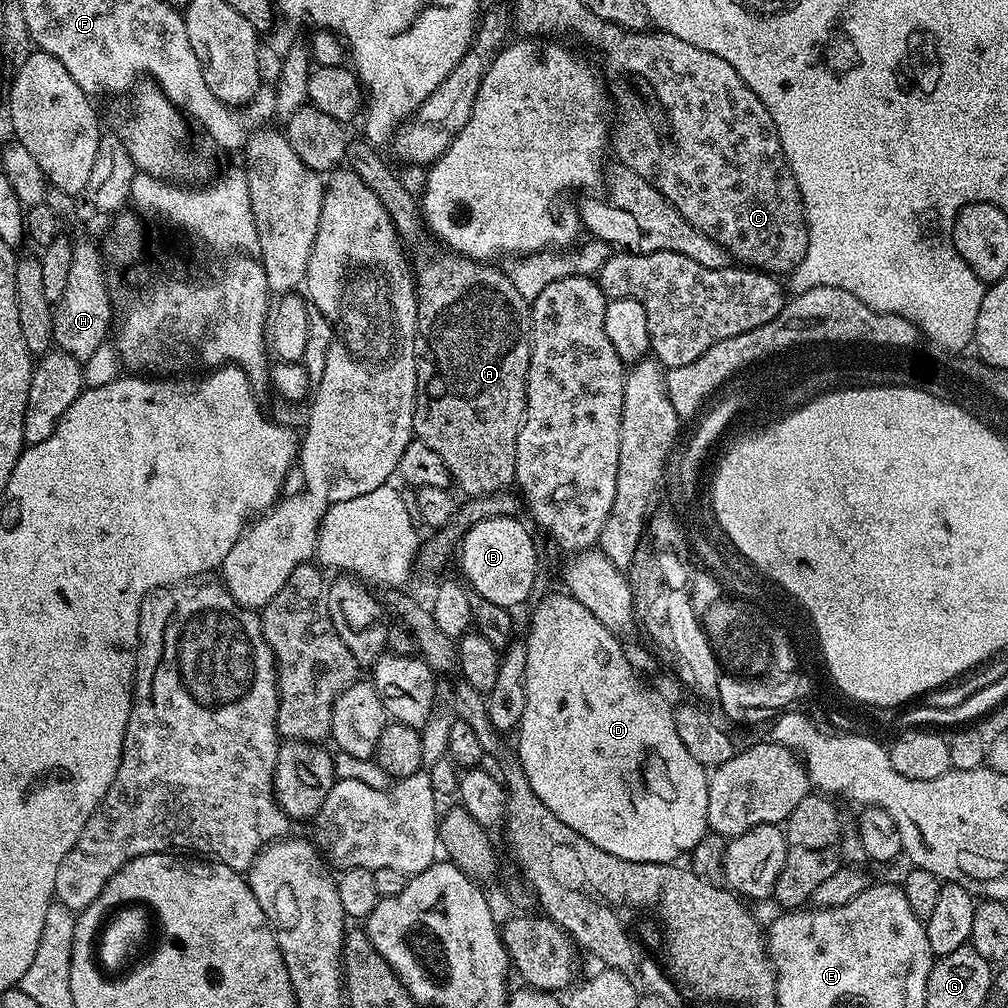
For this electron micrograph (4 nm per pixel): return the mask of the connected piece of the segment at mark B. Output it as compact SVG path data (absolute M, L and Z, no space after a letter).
M492 516L473 524L461 537L458 550L458 560L460 556L462 570L471 584L469 587L486 598L488 602L509 610L516 609L516 606L527 600L534 588L538 574L538 556L534 540L519 520L513 516Z

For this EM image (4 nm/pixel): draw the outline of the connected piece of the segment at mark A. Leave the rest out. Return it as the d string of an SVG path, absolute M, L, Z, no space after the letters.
M352 138L346 146L346 154L344 155L347 167L353 172L357 172L362 178L362 182L370 190L374 190L374 194L378 194L378 198L386 206L388 216L392 220L392 225L396 227L396 234L400 237L405 245L408 244L412 248L416 248L416 252L420 255L420 261L414 264L414 283L416 286L416 317L418 318L418 326L416 327L416 405L414 406L414 422L412 423L412 431L415 439L426 442L426 446L430 446L430 450L434 450L434 454L438 454L438 458L442 458L442 462L446 466L446 470L452 475L452 484L460 487L465 497L473 496L491 496L493 492L503 492L516 479L516 447L518 446L518 430L520 424L524 420L524 411L528 405L528 371L530 370L530 354L532 353L532 335L530 334L530 322L532 314L530 311L529 301L522 298L522 294L518 294L518 290L514 290L514 282L508 277L507 271L499 272L492 262L482 260L472 260L468 256L462 256L459 252L451 250L443 250L439 252L435 248L435 243L428 244L430 241L429 233L426 231L426 225L417 197L410 190L406 190L406 186L402 186L402 178L399 171L394 167L391 168L382 157L379 156L377 149L369 144L363 138Z

